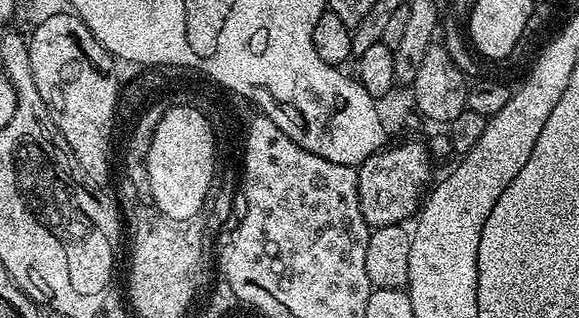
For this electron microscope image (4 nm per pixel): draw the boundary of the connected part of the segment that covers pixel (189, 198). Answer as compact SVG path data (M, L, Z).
M177 107L176 113L168 113L160 129L154 131L152 153L147 157L146 189L153 205L168 209L171 217L188 217L200 205L204 189L208 189L208 173L212 173L212 133L208 133L208 124L200 113L192 113L192 108Z

